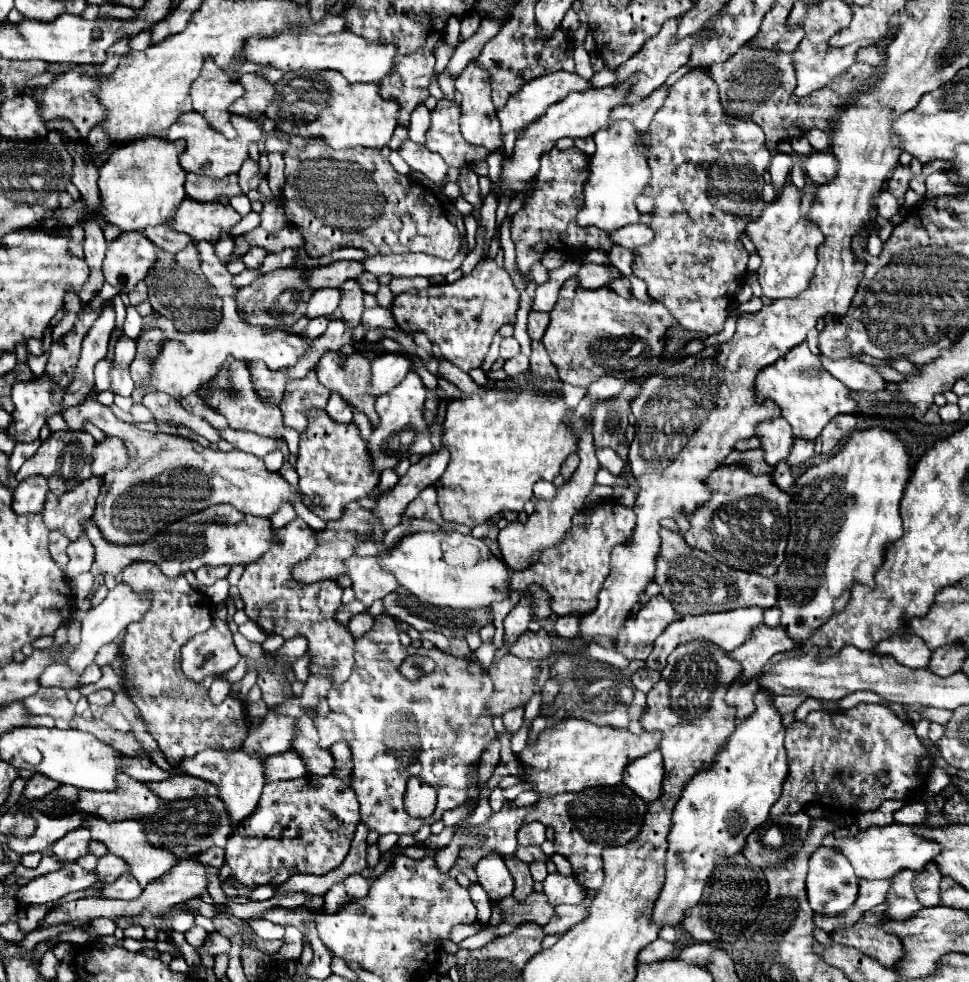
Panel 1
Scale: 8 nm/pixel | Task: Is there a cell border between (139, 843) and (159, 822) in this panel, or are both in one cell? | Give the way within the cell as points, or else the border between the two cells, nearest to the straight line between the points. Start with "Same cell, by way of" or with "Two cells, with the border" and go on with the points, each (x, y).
Two cells, with the border (140, 819), (144, 824), (150, 841), (154, 845), (169, 849), (179, 860)

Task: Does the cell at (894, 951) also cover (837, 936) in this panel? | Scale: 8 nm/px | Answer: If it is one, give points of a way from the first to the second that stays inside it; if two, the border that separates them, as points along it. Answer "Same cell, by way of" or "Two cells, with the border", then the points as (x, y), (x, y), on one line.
Same cell, by way of (877, 936), (853, 930)

